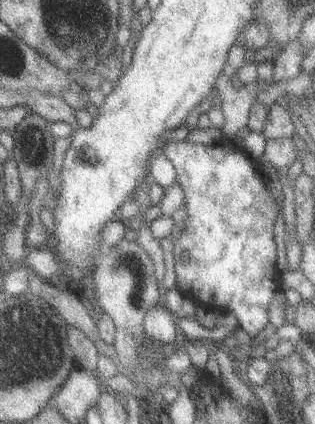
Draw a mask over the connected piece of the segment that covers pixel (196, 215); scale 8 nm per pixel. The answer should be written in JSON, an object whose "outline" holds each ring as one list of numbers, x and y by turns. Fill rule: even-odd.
{"outline":[[167,141,162,155,171,162,176,181,184,195,186,218,180,223,180,232,172,242,174,255,175,284,172,288,198,305,219,305,231,313,237,321,237,328,250,338,268,326,267,307,278,289,261,289,263,275,269,275,275,264,273,223,277,208,272,195,259,178,255,162,242,150,221,149,199,143],[187,253,189,262,183,262,181,255]]}

